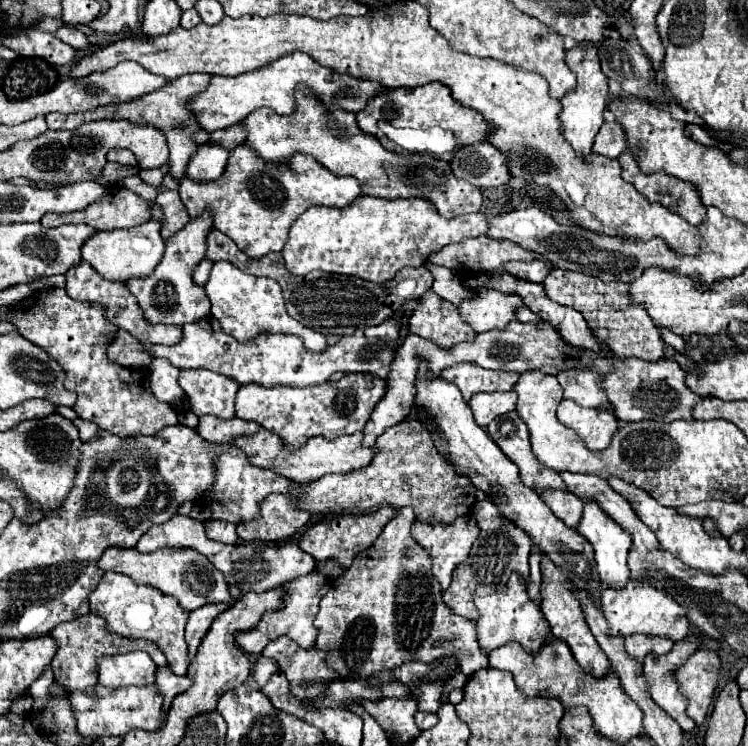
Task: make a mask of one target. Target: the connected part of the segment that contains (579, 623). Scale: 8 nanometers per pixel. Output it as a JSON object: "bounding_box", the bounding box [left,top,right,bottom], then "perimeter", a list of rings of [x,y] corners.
{"bounding_box":[541,557,611,679],"perimeter":[[[547,557],[541,561],[541,573],[543,573],[543,581],[541,581],[541,597],[543,597],[543,601],[541,601],[541,611],[543,611],[545,619],[549,621],[553,635],[555,635],[557,639],[563,639],[563,641],[569,645],[569,649],[571,649],[575,661],[577,661],[587,673],[591,673],[593,677],[599,677],[599,679],[605,677],[605,675],[609,673],[609,669],[611,669],[609,659],[605,657],[603,649],[597,645],[593,633],[591,633],[589,627],[585,625],[585,617],[583,617],[583,613],[581,613],[581,605],[577,605],[577,597],[573,597],[573,591],[571,591],[571,589],[565,589],[565,581],[569,581],[569,579],[567,579],[567,577],[553,565],[553,561],[549,561]]]}

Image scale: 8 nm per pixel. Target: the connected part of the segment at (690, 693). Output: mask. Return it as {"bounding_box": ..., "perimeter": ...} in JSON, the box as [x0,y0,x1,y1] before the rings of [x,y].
{"bounding_box":[673,649,721,725],"perimeter":[[[699,649],[673,671],[679,691],[687,699],[687,717],[691,717],[697,725],[701,725],[707,717],[719,679],[719,667],[721,663],[715,651]]]}

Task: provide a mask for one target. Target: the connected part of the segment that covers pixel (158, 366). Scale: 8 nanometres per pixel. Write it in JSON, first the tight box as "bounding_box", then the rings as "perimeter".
{"bounding_box":[149,359,185,403],"perimeter":[[[153,359],[149,367],[149,379],[151,379],[151,391],[161,403],[173,403],[185,397],[181,385],[179,385],[179,369],[169,365],[167,361]]]}

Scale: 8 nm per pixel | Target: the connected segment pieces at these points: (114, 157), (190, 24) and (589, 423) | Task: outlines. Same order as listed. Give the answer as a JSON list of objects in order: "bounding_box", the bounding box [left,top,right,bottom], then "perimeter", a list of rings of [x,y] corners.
[{"bounding_box":[107,149,137,167],"perimeter":[[[111,149],[107,153],[107,161],[117,161],[117,163],[123,163],[123,165],[131,165],[131,167],[137,165],[135,155],[129,149]]]},{"bounding_box":[181,9,201,29],"perimeter":[[[195,9],[183,11],[183,15],[181,15],[181,27],[185,27],[185,29],[193,29],[193,27],[199,25],[199,23],[201,23],[201,17],[199,17],[199,13],[197,13]]]},{"bounding_box":[557,399,617,451],"perimeter":[[[563,399],[557,409],[559,421],[573,429],[587,449],[599,451],[609,447],[613,433],[617,431],[617,417],[609,409],[585,409],[577,403]]]}]

